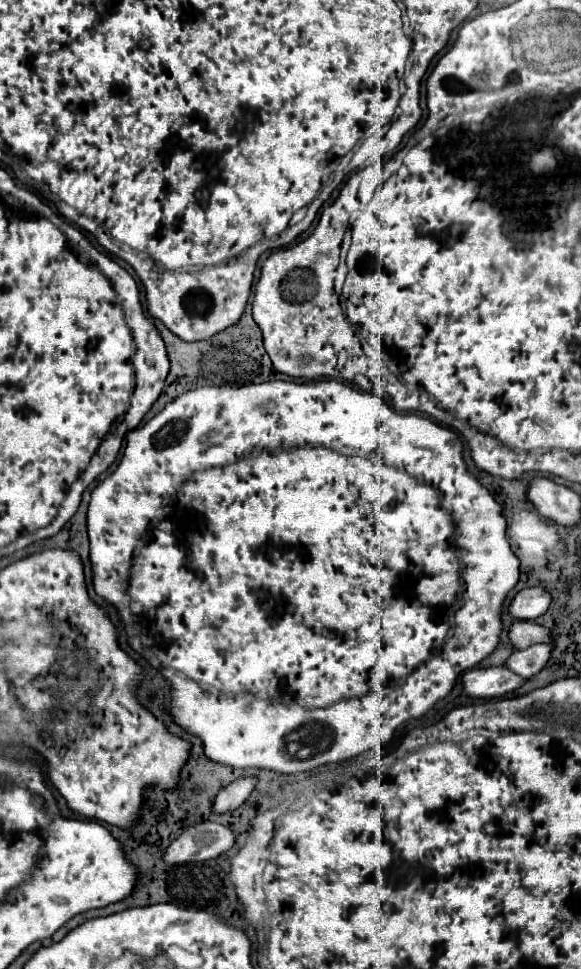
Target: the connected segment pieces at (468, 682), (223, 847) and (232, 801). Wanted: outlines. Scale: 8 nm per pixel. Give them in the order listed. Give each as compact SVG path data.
M506 666L472 668L462 676L464 692L472 698L498 698L520 688L524 682L526 678L514 674Z
M198 822L184 830L166 850L164 860L168 864L204 862L230 850L236 842L236 832L230 826L218 822Z
M240 778L218 792L218 796L212 802L212 814L224 814L236 810L252 792L256 780L254 778Z

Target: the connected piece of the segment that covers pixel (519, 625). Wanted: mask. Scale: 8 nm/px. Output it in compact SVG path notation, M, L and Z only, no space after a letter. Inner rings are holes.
M518 620L510 628L510 642L516 648L528 648L532 644L552 642L552 636L550 636L550 630L544 628L544 626L540 626L540 624Z

